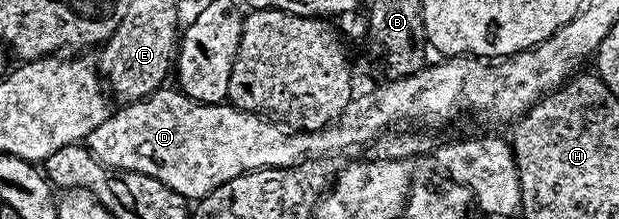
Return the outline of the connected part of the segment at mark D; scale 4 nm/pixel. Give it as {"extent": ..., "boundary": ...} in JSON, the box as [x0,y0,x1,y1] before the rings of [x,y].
{"extent":[87,88,320,202],"boundary":[[[159,88],[145,100],[133,100],[120,106],[124,108],[117,107],[106,118],[106,122],[98,126],[98,130],[88,135],[87,147],[92,149],[93,154],[106,167],[158,178],[158,182],[162,182],[189,202],[202,199],[218,186],[230,182],[230,178],[238,178],[238,174],[246,174],[259,168],[289,168],[300,164],[300,156],[304,156],[304,152],[316,152],[316,148],[320,148],[320,140],[316,140],[311,132],[289,130],[271,120],[265,120],[263,116],[243,112],[241,108],[228,102],[199,104],[198,101],[191,100],[185,92],[172,88]]]}

